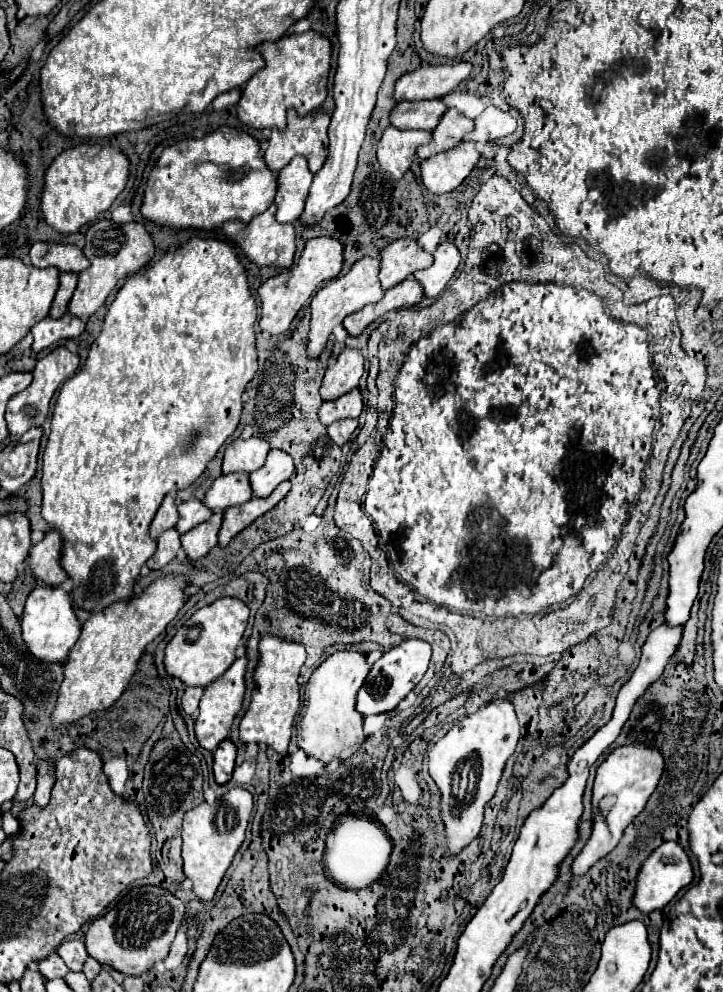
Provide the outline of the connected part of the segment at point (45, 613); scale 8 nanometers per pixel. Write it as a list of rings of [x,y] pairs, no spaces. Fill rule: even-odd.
[[[38,584],[30,592],[22,614],[22,638],[30,648],[30,652],[46,662],[64,662],[68,658],[70,648],[76,644],[78,636],[80,636],[80,622],[72,610],[70,596],[62,588]]]

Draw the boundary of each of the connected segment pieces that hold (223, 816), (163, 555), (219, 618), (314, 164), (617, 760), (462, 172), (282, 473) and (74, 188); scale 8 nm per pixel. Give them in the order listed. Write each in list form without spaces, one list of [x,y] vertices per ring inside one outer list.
[[[232,788],[216,804],[200,804],[184,814],[184,830],[182,830],[182,858],[184,858],[184,874],[192,880],[194,894],[208,902],[214,898],[228,866],[234,860],[240,844],[244,842],[248,820],[254,808],[254,798],[246,788]]]
[[[176,528],[166,530],[160,538],[158,538],[158,550],[154,552],[154,556],[146,562],[146,566],[150,570],[160,570],[164,568],[170,560],[176,558],[176,552],[180,550],[180,532]]]
[[[218,598],[216,602],[196,610],[184,626],[176,632],[176,636],[166,646],[166,672],[170,676],[180,678],[186,686],[202,686],[206,688],[232,666],[236,660],[236,648],[244,636],[248,624],[248,608],[242,600],[234,598]]]
[[[294,110],[288,112],[288,126],[284,132],[272,130],[272,136],[268,140],[268,148],[264,154],[264,162],[270,168],[270,172],[276,176],[294,156],[306,156],[308,160],[308,168],[312,174],[316,174],[328,154],[328,126],[330,126],[330,116],[324,112],[316,112],[316,114],[308,114],[308,116],[298,116]]]
[[[628,744],[616,748],[596,770],[596,780],[592,788],[592,836],[584,844],[582,852],[572,862],[572,882],[582,878],[600,856],[610,854],[620,842],[626,826],[644,810],[648,798],[658,786],[664,768],[662,754],[654,748],[642,748],[640,744]]]
[[[460,142],[452,150],[440,152],[420,162],[422,184],[432,194],[452,192],[472,172],[480,154],[472,142]]]
[[[270,450],[268,452],[268,460],[266,464],[250,474],[250,486],[252,486],[252,494],[258,498],[266,498],[272,494],[272,490],[288,480],[294,472],[294,462],[292,458],[282,452],[282,450]]]
[[[82,144],[64,150],[54,158],[44,174],[42,188],[42,214],[48,226],[60,234],[74,234],[84,224],[94,222],[102,212],[106,212],[118,194],[124,190],[128,180],[128,160],[112,146]]]

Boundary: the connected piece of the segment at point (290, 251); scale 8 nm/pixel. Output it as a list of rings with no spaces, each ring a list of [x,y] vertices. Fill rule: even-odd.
[[[272,204],[266,212],[262,212],[260,216],[254,216],[248,224],[228,222],[224,226],[224,230],[226,230],[228,240],[234,242],[236,246],[240,246],[250,262],[256,262],[258,266],[290,268],[292,260],[294,260],[294,252],[296,252],[296,244],[294,244],[296,232],[294,232],[292,224],[280,224],[280,222],[276,222],[274,214],[276,214],[276,206]]]

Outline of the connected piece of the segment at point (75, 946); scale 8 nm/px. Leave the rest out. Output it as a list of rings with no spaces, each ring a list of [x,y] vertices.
[[[66,940],[66,942],[62,942],[60,948],[58,948],[58,954],[62,956],[62,960],[66,962],[66,966],[72,972],[82,972],[82,964],[88,958],[86,946],[84,946],[82,940]]]

